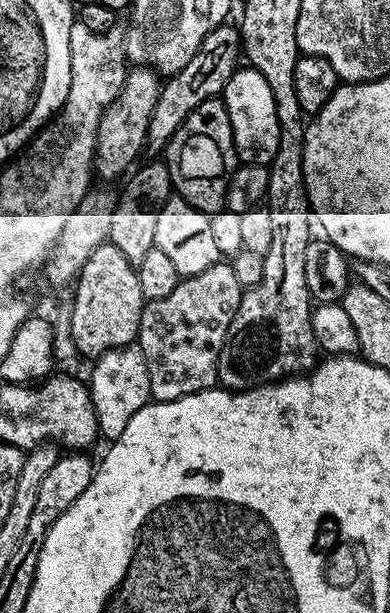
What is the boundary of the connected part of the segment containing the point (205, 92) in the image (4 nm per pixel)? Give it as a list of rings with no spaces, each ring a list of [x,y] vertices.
[[[226,22],[218,28],[212,28],[207,34],[207,38],[203,38],[203,42],[191,58],[191,62],[187,62],[187,66],[183,66],[183,70],[174,72],[162,83],[161,93],[155,102],[155,110],[151,114],[149,122],[147,139],[149,148],[164,149],[165,145],[169,143],[169,139],[175,134],[175,130],[179,130],[179,126],[183,126],[187,114],[191,114],[191,110],[195,110],[195,106],[199,106],[199,102],[207,102],[224,93],[225,84],[233,77],[239,64],[237,56],[239,60],[239,53],[242,51],[241,33],[234,25],[233,28],[231,25],[232,23]]]

